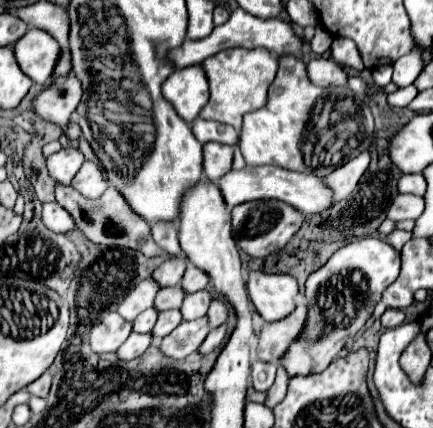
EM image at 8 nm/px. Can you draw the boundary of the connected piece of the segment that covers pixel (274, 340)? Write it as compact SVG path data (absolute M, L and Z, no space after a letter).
M298 300L296 310L286 316L284 320L278 320L274 324L264 324L260 330L260 344L258 344L258 358L262 362L278 362L284 352L288 352L288 344L300 336L304 330L304 320L308 318L308 306L306 300Z

